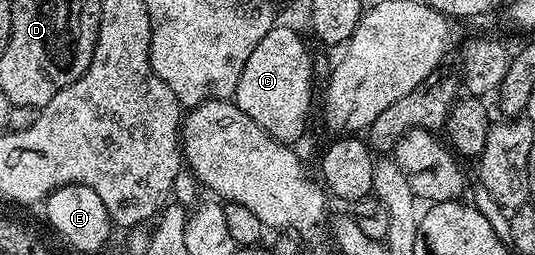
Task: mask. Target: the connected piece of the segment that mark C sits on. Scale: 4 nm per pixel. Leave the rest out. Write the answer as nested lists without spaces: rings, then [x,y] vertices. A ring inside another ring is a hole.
[[[273,27],[261,42],[257,42],[245,70],[241,70],[241,82],[233,103],[261,130],[280,142],[295,142],[307,128],[311,116],[311,99],[315,96],[315,68],[311,65],[311,52],[298,31]]]

